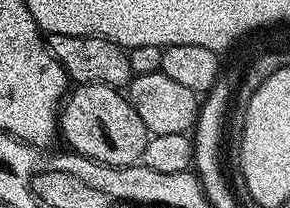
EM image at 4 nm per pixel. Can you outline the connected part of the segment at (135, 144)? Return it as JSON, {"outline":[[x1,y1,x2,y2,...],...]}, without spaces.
{"outline":[[84,83,75,86,67,94,60,108,60,135,66,138,71,152,90,159,93,163,102,163,106,167,133,167,141,160,148,132,144,121,140,121,136,109,132,109,129,98,119,88,100,85,99,83]]}

